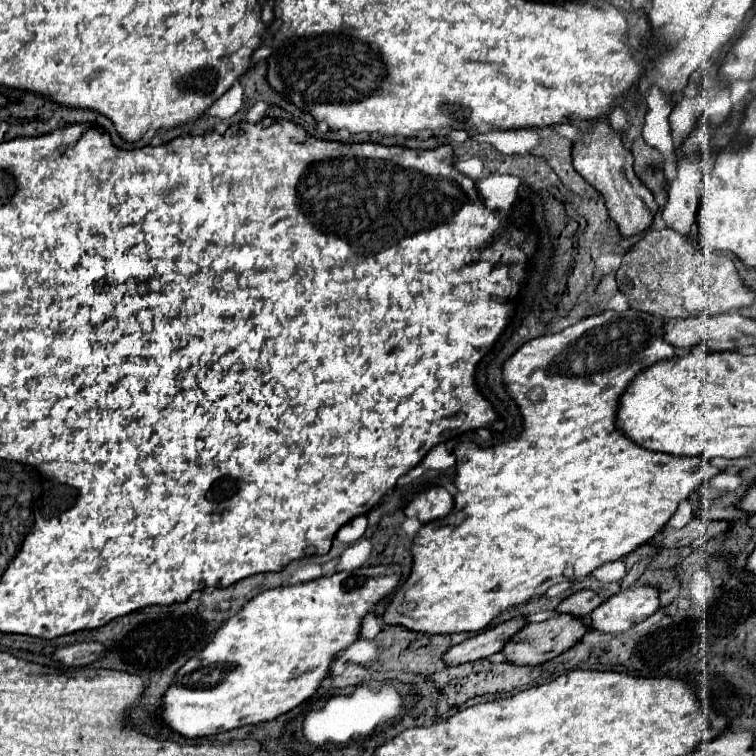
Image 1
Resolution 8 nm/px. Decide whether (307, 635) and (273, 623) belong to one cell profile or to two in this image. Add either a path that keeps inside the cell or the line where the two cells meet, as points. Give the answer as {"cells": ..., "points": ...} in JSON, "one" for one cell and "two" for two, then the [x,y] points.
{"cells":"one","points":[[291,634]]}

